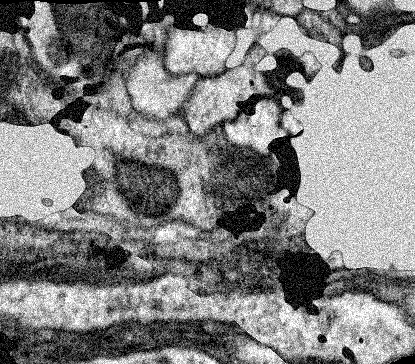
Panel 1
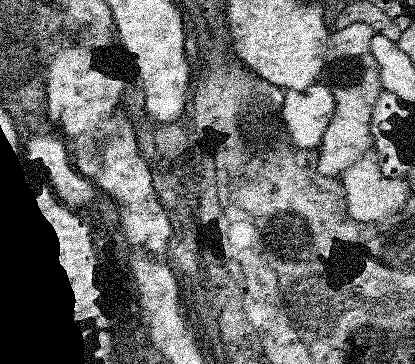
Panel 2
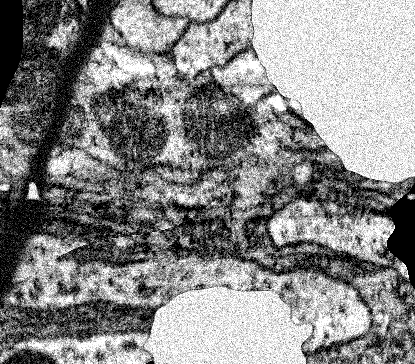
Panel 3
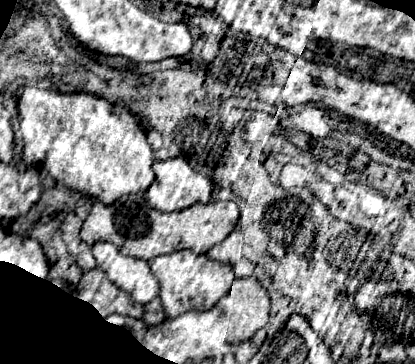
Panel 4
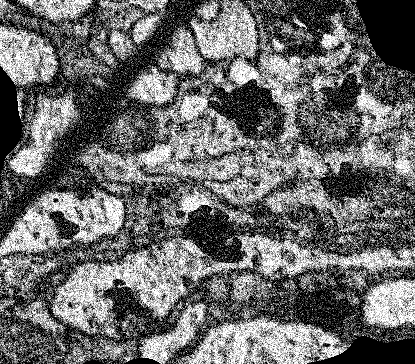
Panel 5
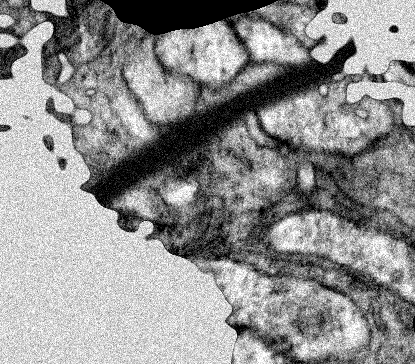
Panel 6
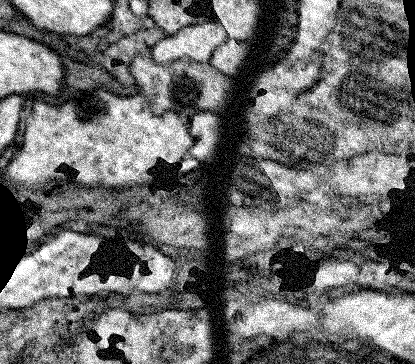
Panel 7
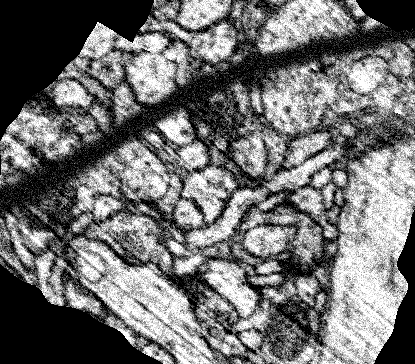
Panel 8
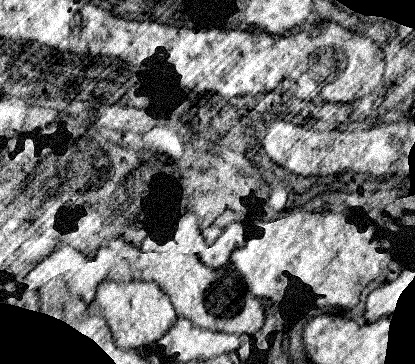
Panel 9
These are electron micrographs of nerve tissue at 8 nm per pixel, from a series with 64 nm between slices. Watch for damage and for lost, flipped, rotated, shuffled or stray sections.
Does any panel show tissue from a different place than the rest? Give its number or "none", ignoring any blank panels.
8

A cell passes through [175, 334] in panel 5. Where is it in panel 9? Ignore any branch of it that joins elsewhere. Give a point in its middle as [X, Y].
[289, 3]

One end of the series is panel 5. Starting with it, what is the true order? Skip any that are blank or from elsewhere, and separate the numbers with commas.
5, 7, 2, 4, 1, 3, 6, 9

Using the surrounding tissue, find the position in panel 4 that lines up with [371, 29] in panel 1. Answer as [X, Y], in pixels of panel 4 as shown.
[33, 227]

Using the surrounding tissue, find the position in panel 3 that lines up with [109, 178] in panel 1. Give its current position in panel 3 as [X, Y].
[97, 116]

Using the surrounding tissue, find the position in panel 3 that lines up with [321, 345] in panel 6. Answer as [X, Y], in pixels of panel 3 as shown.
[331, 336]

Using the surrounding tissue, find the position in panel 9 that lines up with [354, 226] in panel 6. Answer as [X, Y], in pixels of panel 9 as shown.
[333, 171]

